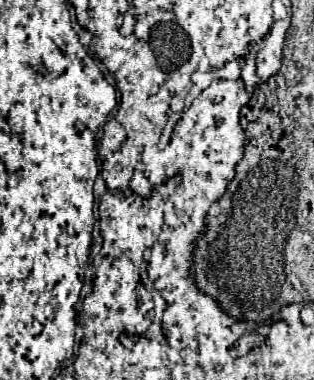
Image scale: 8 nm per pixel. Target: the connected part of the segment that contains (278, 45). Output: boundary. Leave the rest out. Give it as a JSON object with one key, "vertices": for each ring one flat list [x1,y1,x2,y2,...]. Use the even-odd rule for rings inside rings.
{"vertices":[[277,20,273,24,273,34,265,36,265,46,257,54,257,76,261,80,267,80,269,76,273,76,279,70,289,27,290,23,287,23,287,20]]}

